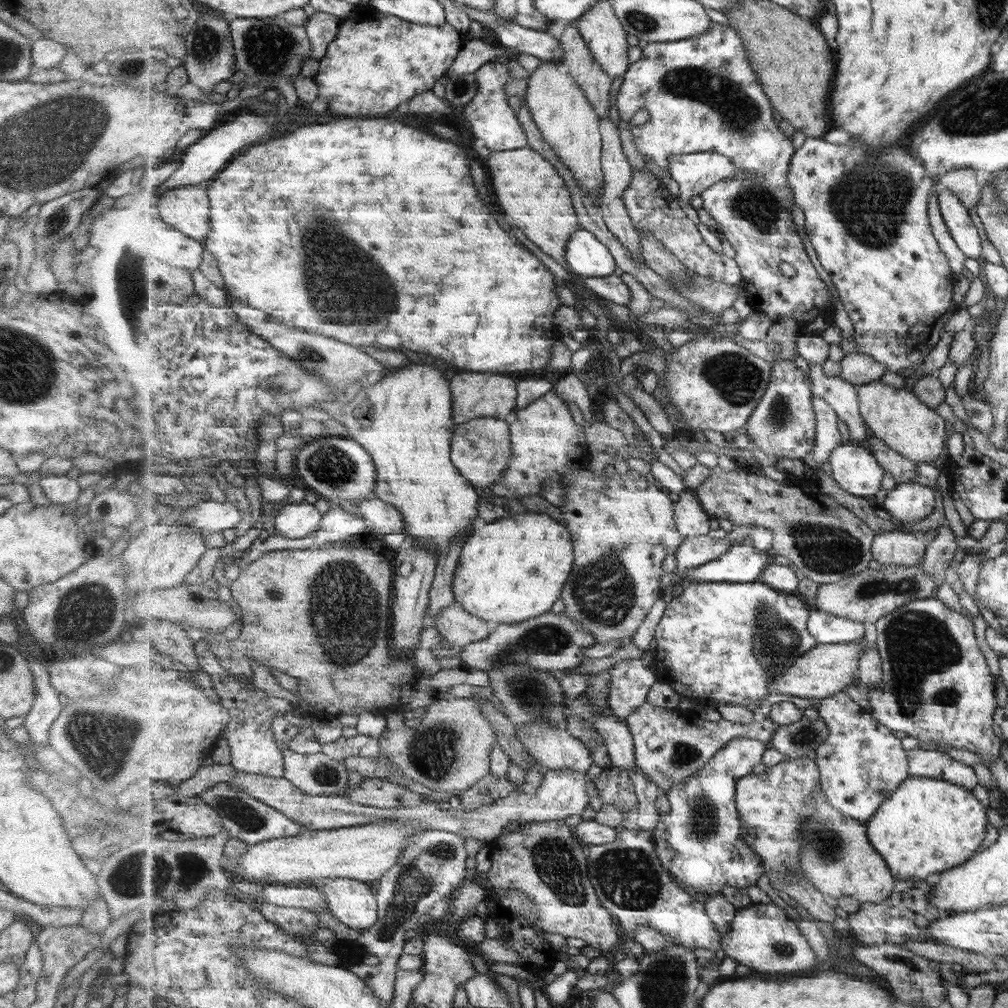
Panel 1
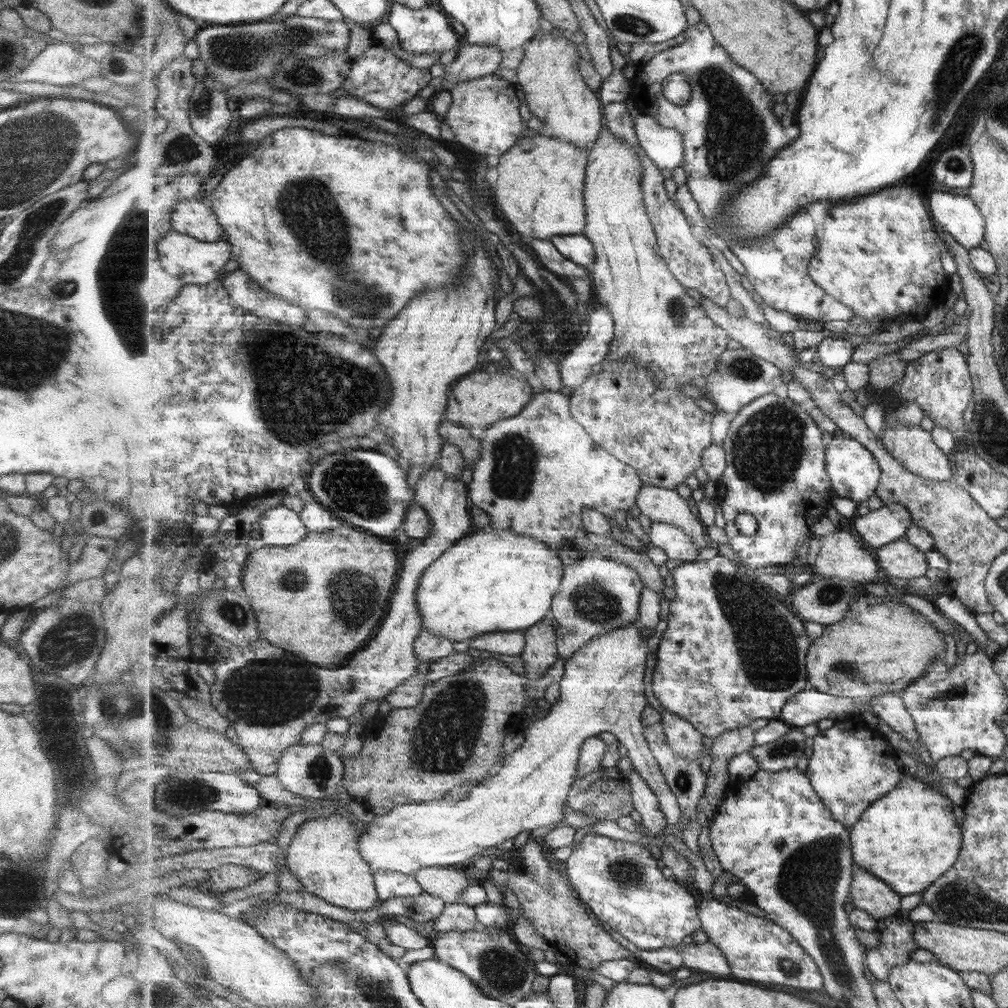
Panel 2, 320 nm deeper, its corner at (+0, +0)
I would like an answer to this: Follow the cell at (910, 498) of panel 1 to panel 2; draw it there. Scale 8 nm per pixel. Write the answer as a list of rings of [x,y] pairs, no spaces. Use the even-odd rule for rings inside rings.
[[[889,504],[854,517],[852,524],[867,547],[879,550],[903,539],[908,534],[908,528],[913,525],[913,519],[906,506]]]

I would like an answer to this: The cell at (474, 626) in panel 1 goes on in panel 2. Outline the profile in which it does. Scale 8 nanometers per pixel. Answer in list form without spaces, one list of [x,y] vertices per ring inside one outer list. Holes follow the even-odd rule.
[[[513,631],[482,634],[469,642],[471,648],[485,650],[488,653],[521,656],[525,650],[527,639],[524,631]]]

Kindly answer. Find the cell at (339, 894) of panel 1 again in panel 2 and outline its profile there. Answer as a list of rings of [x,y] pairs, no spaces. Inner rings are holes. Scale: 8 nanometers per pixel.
[[[337,814],[304,821],[291,839],[286,865],[305,890],[347,910],[373,910],[382,904],[372,866],[360,851],[360,832],[353,822]]]

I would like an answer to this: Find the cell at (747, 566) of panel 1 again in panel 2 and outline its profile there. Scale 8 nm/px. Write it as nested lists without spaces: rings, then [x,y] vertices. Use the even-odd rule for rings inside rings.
[[[773,393],[755,399],[751,404],[741,408],[729,432],[723,446],[728,465],[717,482],[715,494],[725,518],[725,530],[730,536],[729,546],[735,552],[737,561],[740,561],[738,563],[749,572],[765,566],[790,565],[797,558],[799,544],[806,536],[813,537],[811,528],[832,504],[829,497],[832,484],[826,468],[829,437],[815,424],[815,420],[805,412],[801,404],[795,404],[788,397],[781,398]],[[747,513],[753,515],[758,523],[756,533],[751,536],[739,532],[735,524],[739,514]]]

